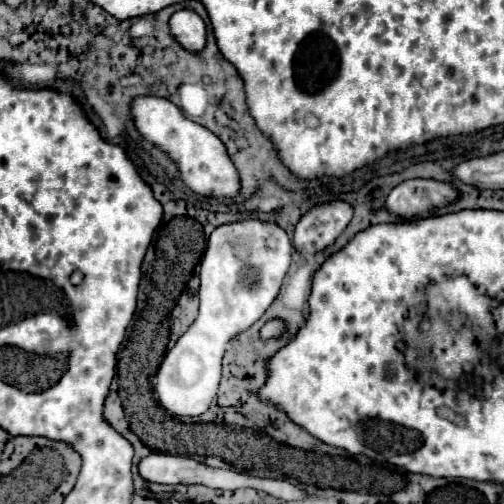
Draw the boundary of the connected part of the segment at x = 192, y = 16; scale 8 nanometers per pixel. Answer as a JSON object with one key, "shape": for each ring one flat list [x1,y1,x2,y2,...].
{"shape":[[193,10,175,12,169,20,169,28,171,28,173,38,179,42,179,46,183,50,197,54,205,48,207,26,197,12,193,12]]}

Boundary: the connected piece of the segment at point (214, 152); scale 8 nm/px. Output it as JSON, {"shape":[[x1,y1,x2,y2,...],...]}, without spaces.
{"shape":[[159,96,133,98,129,112,137,132,147,142,163,150,177,164,181,180,193,192,201,196,217,196,217,198,235,198,239,194,241,190,239,172,235,172,235,164,229,162,225,144,211,130,187,119,173,102]]}

